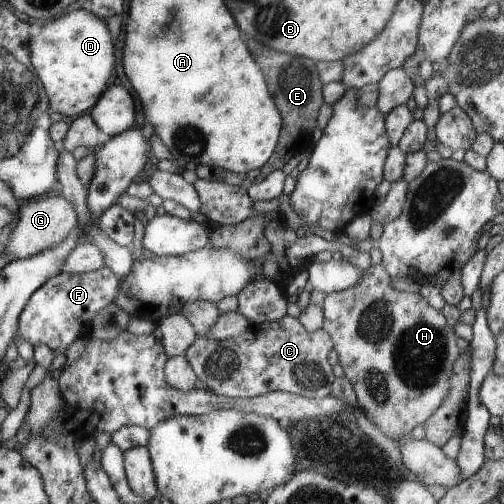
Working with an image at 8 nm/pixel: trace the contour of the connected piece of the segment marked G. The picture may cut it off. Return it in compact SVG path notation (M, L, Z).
M47 194L38 200L27 200L22 208L19 209L18 221L10 240L6 242L4 255L7 262L13 260L26 260L30 256L40 254L42 250L54 248L56 244L64 242L64 238L68 238L68 234L75 229L76 226L76 207L68 202L61 194Z

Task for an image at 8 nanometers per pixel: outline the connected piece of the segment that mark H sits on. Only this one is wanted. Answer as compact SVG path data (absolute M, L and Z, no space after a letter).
M384 264L370 265L363 272L362 278L360 278L360 282L358 282L356 286L348 288L348 290L341 290L327 294L324 303L322 304L324 316L323 329L327 330L328 334L335 340L335 350L338 353L339 364L344 370L344 376L348 378L356 393L356 398L358 400L357 408L360 408L360 410L364 412L366 418L368 418L372 424L374 424L386 437L392 439L394 444L398 446L402 454L402 462L404 463L404 466L416 476L420 483L427 487L444 486L444 488L452 488L452 486L456 486L463 481L462 476L460 476L460 468L458 468L458 464L456 464L452 458L448 458L448 456L442 452L440 447L437 447L426 439L412 440L410 434L416 426L424 424L424 422L428 420L440 406L442 406L442 402L446 400L446 396L448 396L448 392L450 392L450 374L452 374L454 362L456 362L458 356L460 356L460 350L456 343L458 338L456 338L457 335L454 332L454 328L448 326L448 322L446 322L446 318L444 318L444 314L442 314L440 310L434 310L434 308L420 296L420 293L415 294L412 292L400 292L400 290L395 290L392 288L392 284L390 284L390 277L391 276L388 274Z

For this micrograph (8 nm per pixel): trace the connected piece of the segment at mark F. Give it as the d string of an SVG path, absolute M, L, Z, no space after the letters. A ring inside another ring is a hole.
M106 266L84 274L59 274L53 276L50 280L46 280L28 299L26 306L20 313L18 330L16 331L15 337L28 340L33 347L38 346L38 344L46 344L53 352L60 352L60 354L66 353L68 346L70 346L72 342L80 338L89 337L92 318L94 318L104 306L114 303L116 296L119 294L120 286L122 286L120 280L119 275Z

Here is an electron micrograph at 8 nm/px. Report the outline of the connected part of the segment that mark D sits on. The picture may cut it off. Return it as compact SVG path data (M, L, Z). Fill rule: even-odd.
M84 9L74 10L42 27L36 38L32 38L30 55L32 66L36 67L36 74L40 75L40 80L44 83L44 90L47 90L52 112L58 112L63 117L78 117L88 108L94 107L103 96L104 90L108 88L114 66L116 66L116 48L114 48L108 24L102 18L98 18Z

